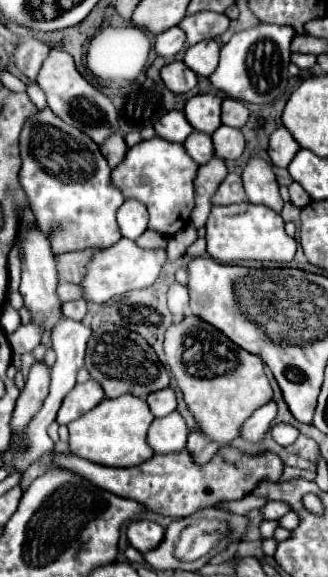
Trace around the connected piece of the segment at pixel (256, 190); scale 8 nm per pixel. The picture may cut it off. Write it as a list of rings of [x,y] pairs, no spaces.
[[[261,157],[249,159],[241,177],[243,177],[247,199],[251,203],[263,203],[277,213],[283,209],[279,185],[277,185],[277,179],[273,173],[273,165],[269,161],[265,161]]]

